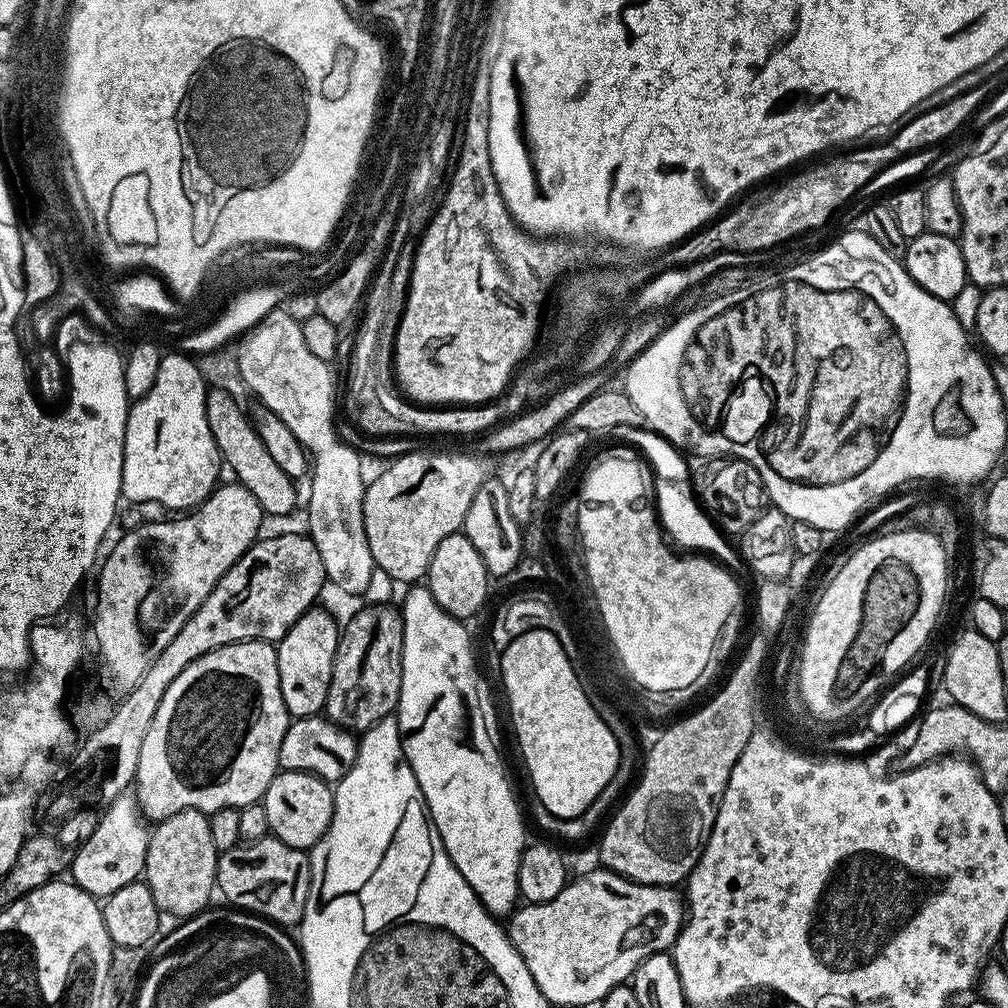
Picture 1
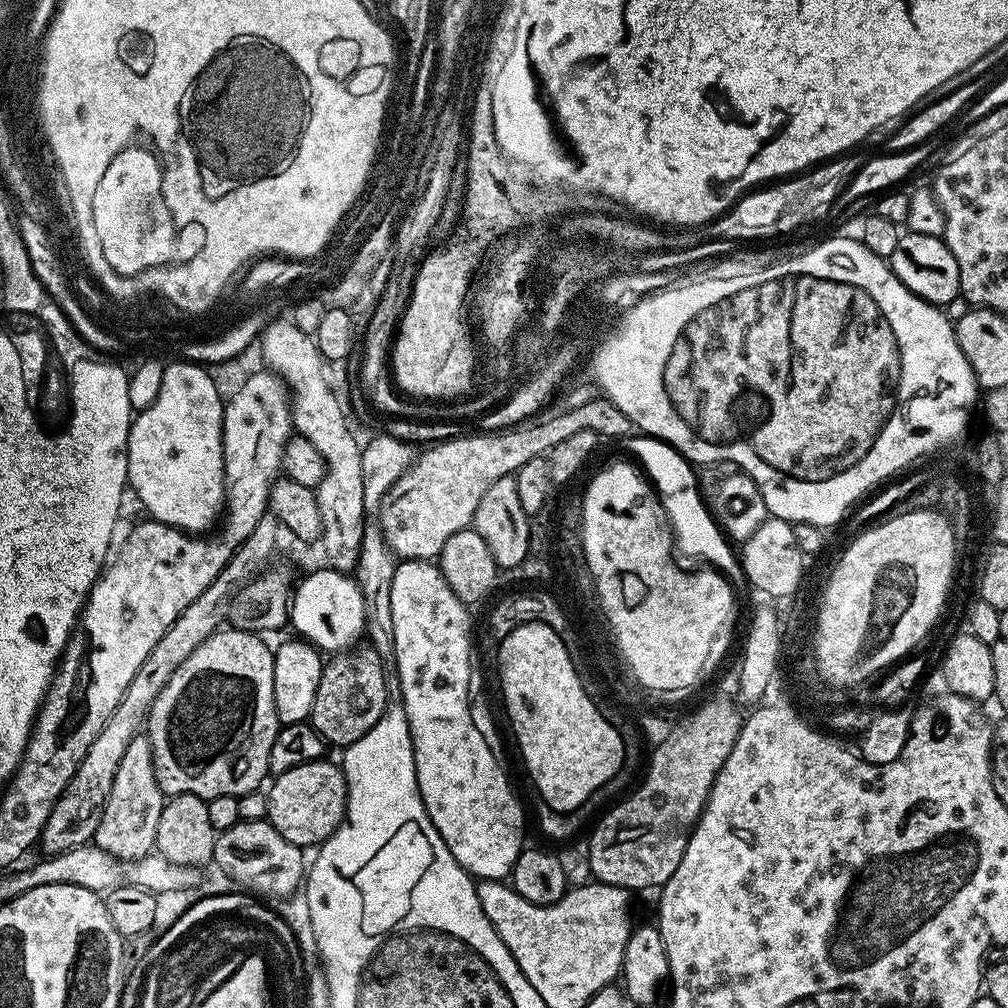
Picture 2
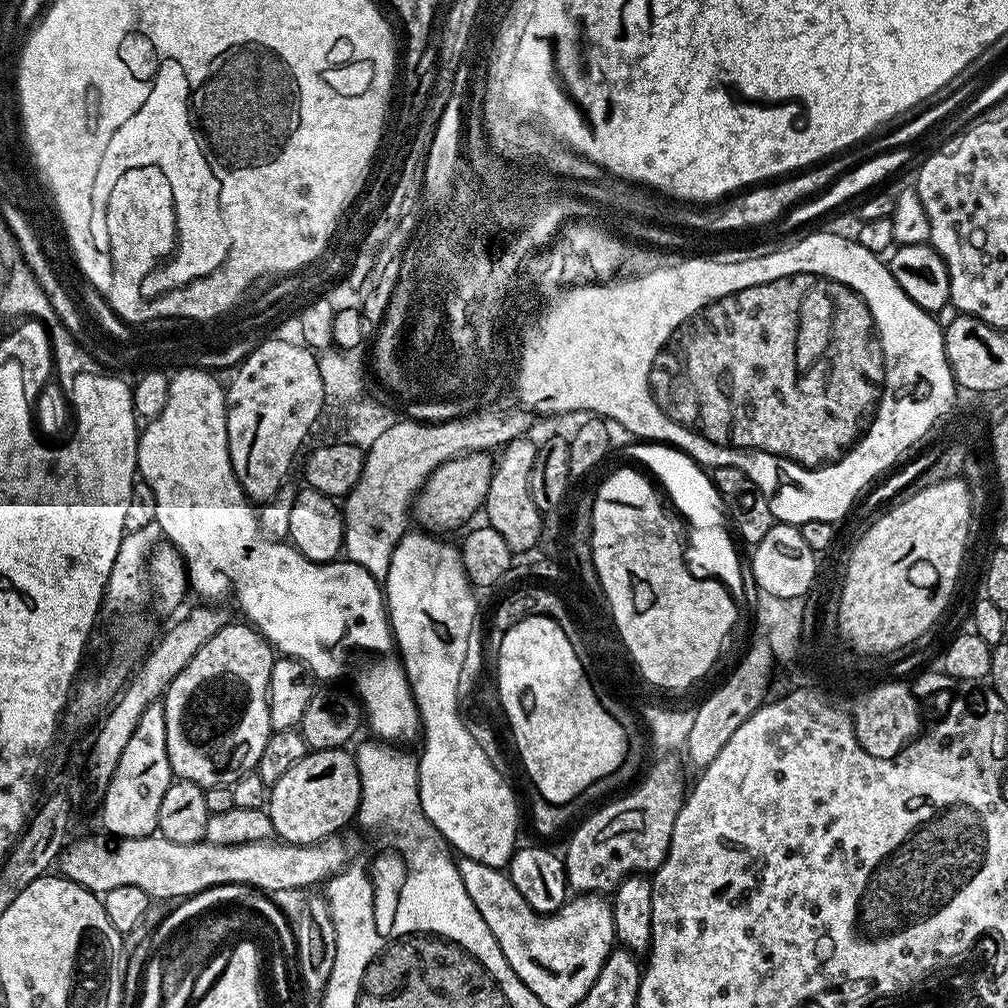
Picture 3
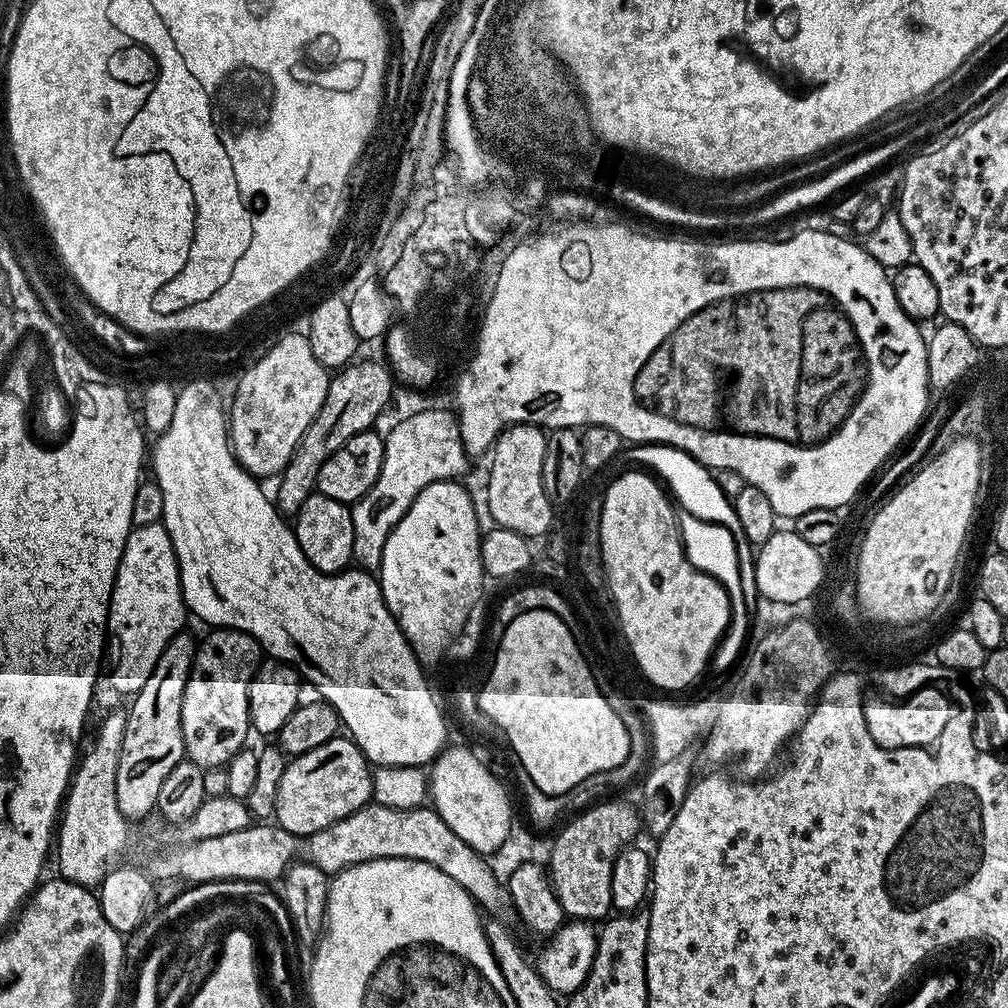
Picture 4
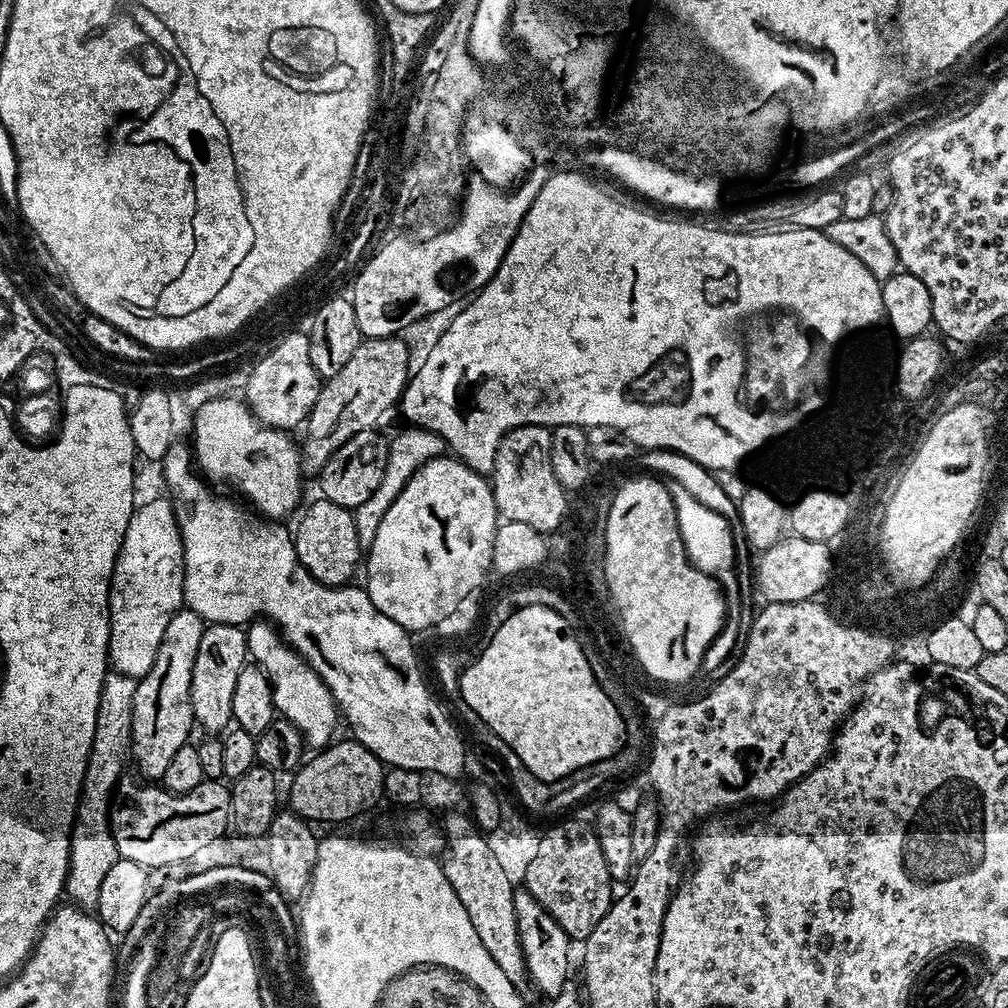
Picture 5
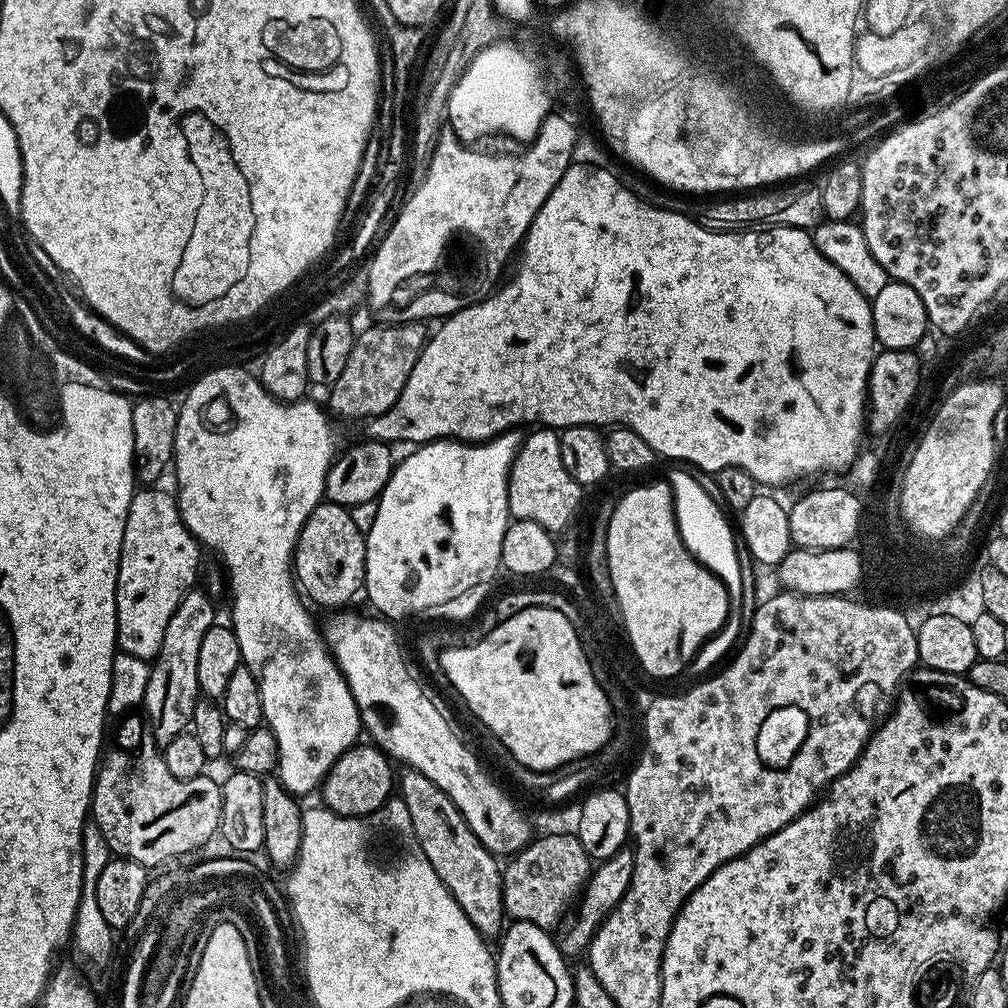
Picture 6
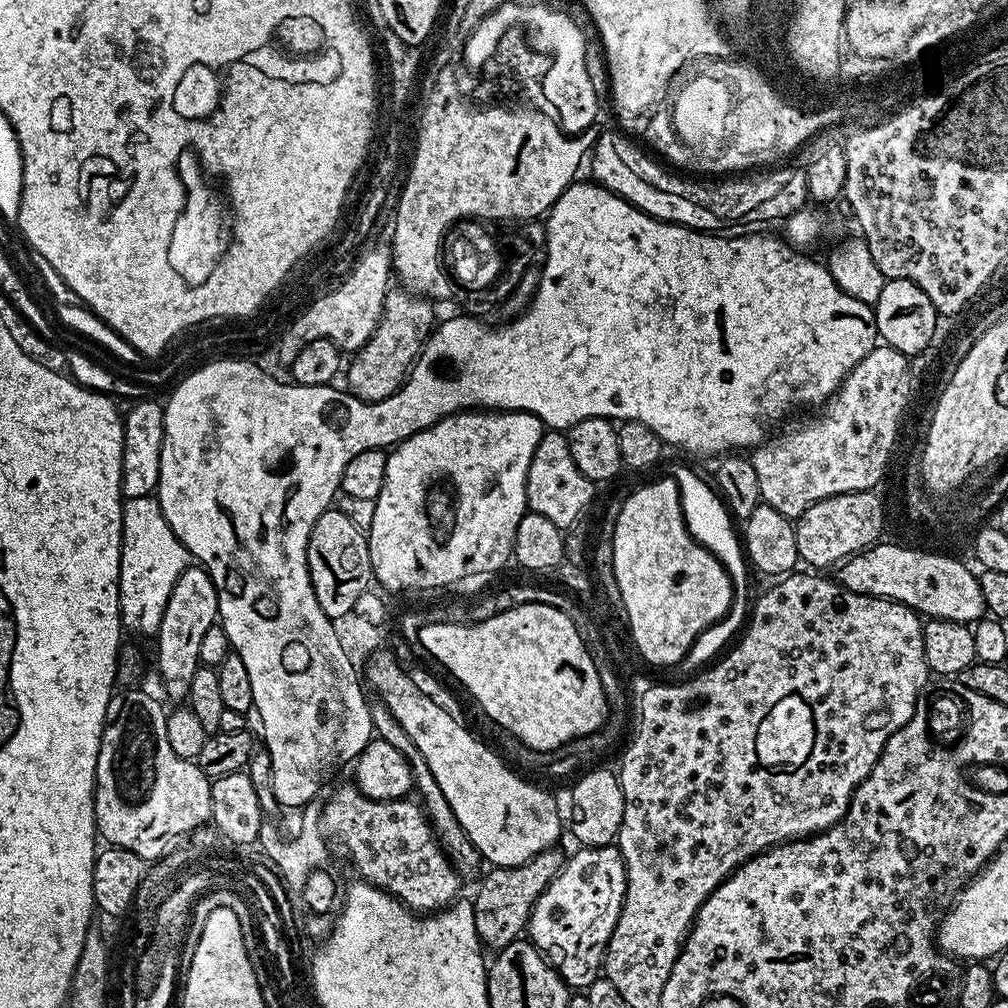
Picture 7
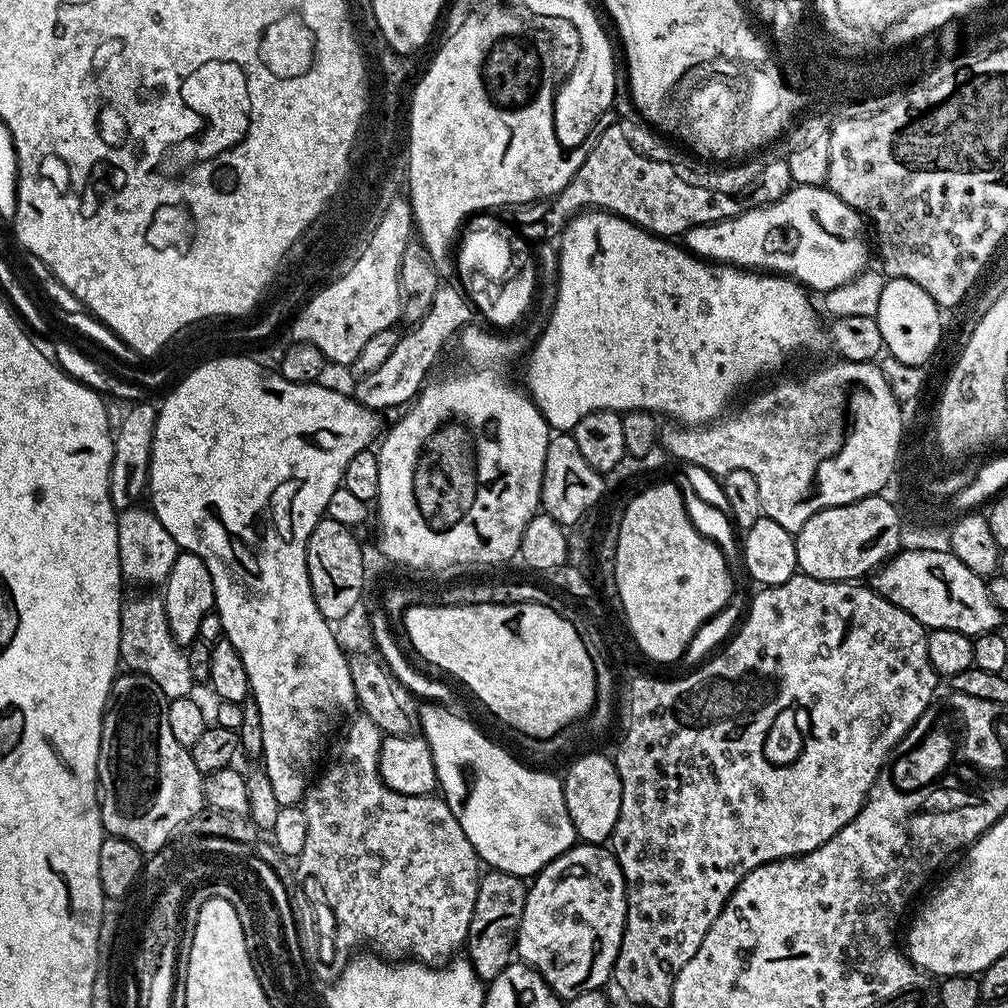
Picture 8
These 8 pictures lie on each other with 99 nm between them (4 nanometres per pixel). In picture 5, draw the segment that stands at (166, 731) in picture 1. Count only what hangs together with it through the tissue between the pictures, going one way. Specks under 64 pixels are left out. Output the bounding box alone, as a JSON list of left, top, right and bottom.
[192,624,248,733]

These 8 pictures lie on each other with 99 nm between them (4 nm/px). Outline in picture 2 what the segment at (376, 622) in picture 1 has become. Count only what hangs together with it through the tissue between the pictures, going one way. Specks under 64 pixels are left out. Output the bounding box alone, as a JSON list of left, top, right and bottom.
[308,644,387,748]

